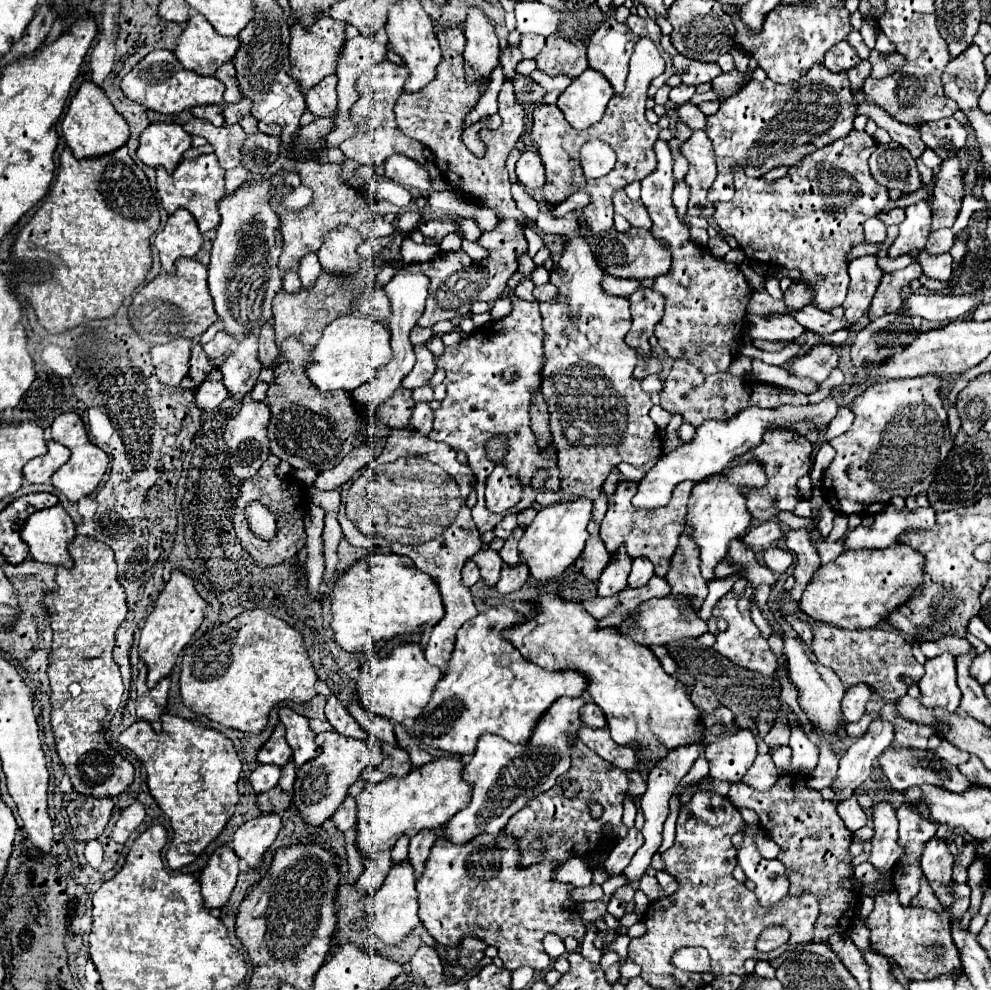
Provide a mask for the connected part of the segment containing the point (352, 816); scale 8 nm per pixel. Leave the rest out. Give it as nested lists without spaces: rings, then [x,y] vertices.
[[[348,796],[348,798],[342,802],[342,806],[338,808],[338,812],[332,816],[334,826],[336,826],[340,832],[348,832],[348,830],[354,828],[354,824],[356,824],[356,812],[358,812],[356,800]]]

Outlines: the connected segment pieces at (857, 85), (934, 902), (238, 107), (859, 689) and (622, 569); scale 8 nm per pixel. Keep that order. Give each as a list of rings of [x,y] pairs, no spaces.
[[[860,60],[860,64],[848,72],[848,78],[850,78],[850,82],[852,82],[852,94],[854,94],[856,106],[864,100],[862,84],[864,84],[864,80],[870,76],[870,70],[872,70],[870,62],[868,62],[868,60]]]
[[[922,878],[922,882],[920,882],[920,892],[916,894],[914,904],[918,904],[920,908],[936,910],[936,912],[946,912],[946,908],[938,902],[938,898],[936,898],[936,894],[934,894],[934,890],[930,888],[930,884],[928,884],[926,878]]]
[[[242,98],[238,104],[226,104],[226,110],[224,110],[226,124],[240,122],[244,116],[250,114],[250,108],[252,108],[252,100],[248,100],[248,98]]]
[[[856,684],[846,690],[842,698],[842,714],[846,722],[858,722],[864,714],[864,706],[870,698],[870,686],[868,684]]]
[[[620,552],[618,560],[608,564],[608,568],[602,572],[602,576],[598,580],[598,598],[614,596],[628,586],[626,580],[630,574],[630,564],[632,564],[632,560],[628,558],[626,552]]]

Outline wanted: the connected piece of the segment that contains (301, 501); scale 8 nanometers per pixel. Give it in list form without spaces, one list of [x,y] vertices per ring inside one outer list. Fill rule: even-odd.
[[[274,454],[268,456],[268,460],[262,464],[262,468],[256,472],[254,478],[246,480],[238,492],[238,498],[236,498],[236,504],[234,504],[234,512],[230,516],[232,524],[234,524],[234,530],[236,530],[236,536],[240,538],[240,546],[252,556],[252,560],[262,566],[262,568],[270,568],[270,566],[276,566],[288,558],[292,558],[304,544],[306,544],[306,532],[304,532],[304,516],[308,514],[308,496],[306,496],[306,488],[292,480],[292,478],[278,478],[274,474],[276,466],[278,466],[280,458],[276,458]],[[252,500],[258,500],[262,502],[270,512],[274,512],[276,516],[276,522],[278,522],[278,534],[274,540],[266,542],[266,540],[260,540],[256,538],[250,530],[248,530],[248,524],[246,524],[246,518],[244,518],[244,508],[248,506],[248,502]]]

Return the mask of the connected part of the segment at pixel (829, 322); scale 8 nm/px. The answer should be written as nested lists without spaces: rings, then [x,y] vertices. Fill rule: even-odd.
[[[804,306],[802,310],[794,312],[792,318],[802,324],[806,330],[810,332],[816,332],[816,334],[830,334],[830,332],[836,332],[836,330],[850,330],[854,326],[852,320],[838,320],[834,318],[830,312],[824,312],[824,310],[818,310],[816,306]]]

